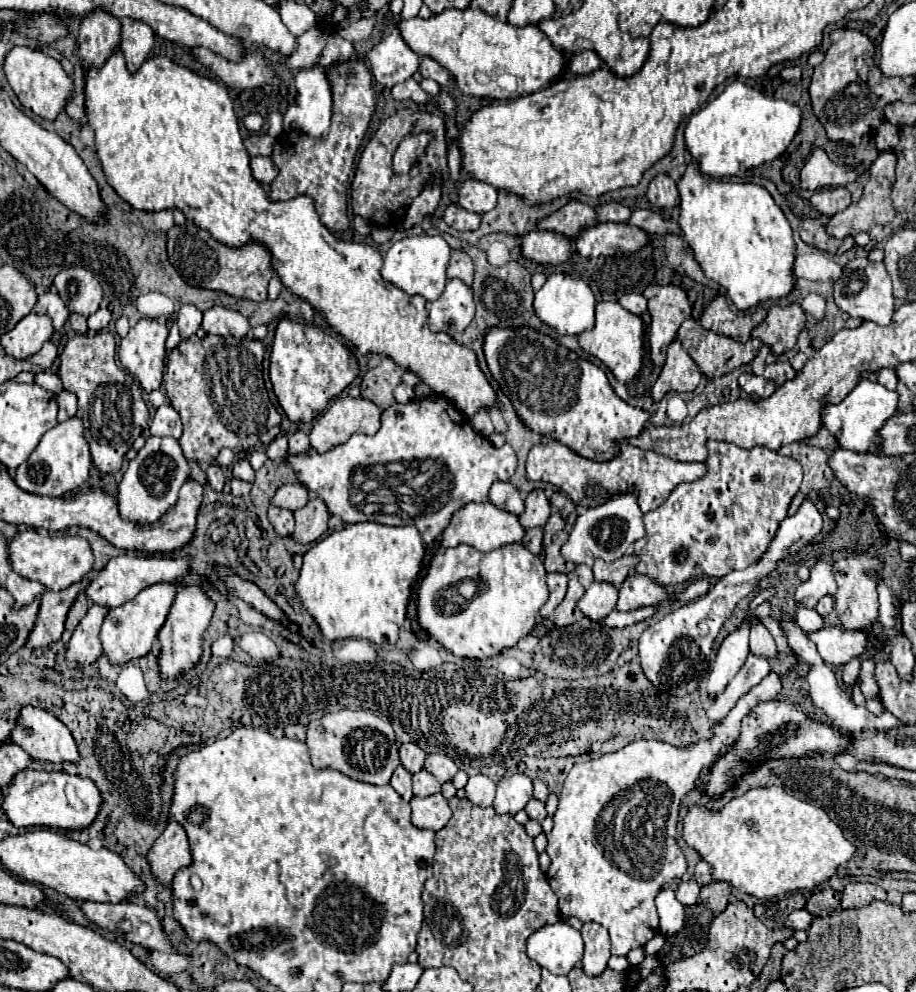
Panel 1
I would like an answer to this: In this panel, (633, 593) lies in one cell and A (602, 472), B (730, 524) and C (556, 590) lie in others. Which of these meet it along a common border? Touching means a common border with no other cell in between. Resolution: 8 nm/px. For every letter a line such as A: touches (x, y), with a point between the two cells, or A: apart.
A: apart
B: touches (649, 578)
C: apart

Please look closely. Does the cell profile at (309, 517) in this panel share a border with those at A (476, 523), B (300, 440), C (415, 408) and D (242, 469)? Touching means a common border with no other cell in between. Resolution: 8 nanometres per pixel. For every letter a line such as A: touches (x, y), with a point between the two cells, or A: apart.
A: apart
B: apart
C: touches (323, 501)
D: apart

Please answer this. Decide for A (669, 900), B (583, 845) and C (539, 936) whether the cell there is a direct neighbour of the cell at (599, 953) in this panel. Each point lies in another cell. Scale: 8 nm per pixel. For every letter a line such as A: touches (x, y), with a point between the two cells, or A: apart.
A: apart
B: touches (606, 930)
C: touches (583, 947)

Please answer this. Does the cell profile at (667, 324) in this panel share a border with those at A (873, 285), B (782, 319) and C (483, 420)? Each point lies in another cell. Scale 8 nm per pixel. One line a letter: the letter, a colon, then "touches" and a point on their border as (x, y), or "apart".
A: apart
B: apart
C: apart

